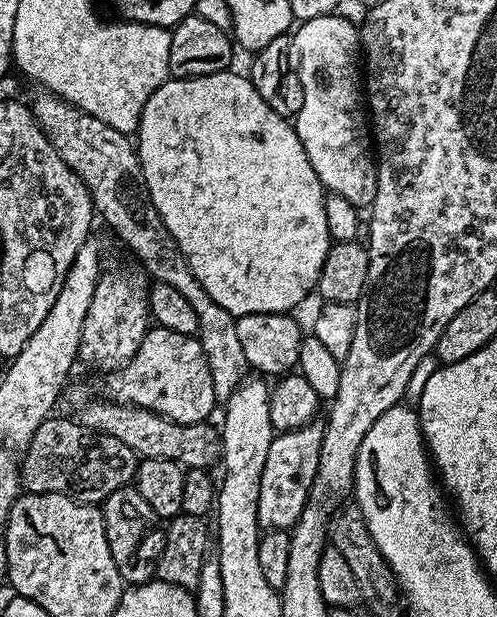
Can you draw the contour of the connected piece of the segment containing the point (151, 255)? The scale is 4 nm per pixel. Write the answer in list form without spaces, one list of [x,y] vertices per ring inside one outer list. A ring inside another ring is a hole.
[[[40,93],[36,100],[31,100],[30,106],[37,125],[46,133],[49,143],[54,145],[54,149],[66,161],[66,165],[70,165],[70,169],[74,169],[80,180],[86,185],[92,198],[95,214],[99,218],[101,215],[112,226],[113,233],[136,254],[137,261],[141,263],[137,264],[142,268],[145,276],[149,280],[165,283],[178,289],[178,293],[182,293],[182,297],[186,298],[186,301],[193,307],[198,318],[197,334],[203,352],[206,354],[211,381],[214,384],[214,393],[217,400],[226,401],[245,382],[250,371],[246,353],[243,352],[242,344],[239,343],[237,316],[230,314],[228,310],[218,305],[206,289],[202,288],[202,281],[198,281],[198,277],[194,277],[178,241],[174,241],[170,229],[166,229],[158,209],[154,209],[152,200],[148,198],[146,177],[142,173],[137,144],[129,136],[118,133],[118,129],[110,129],[110,125],[106,125],[106,121],[98,121],[98,117],[86,113],[81,107],[75,107],[57,95]]]

